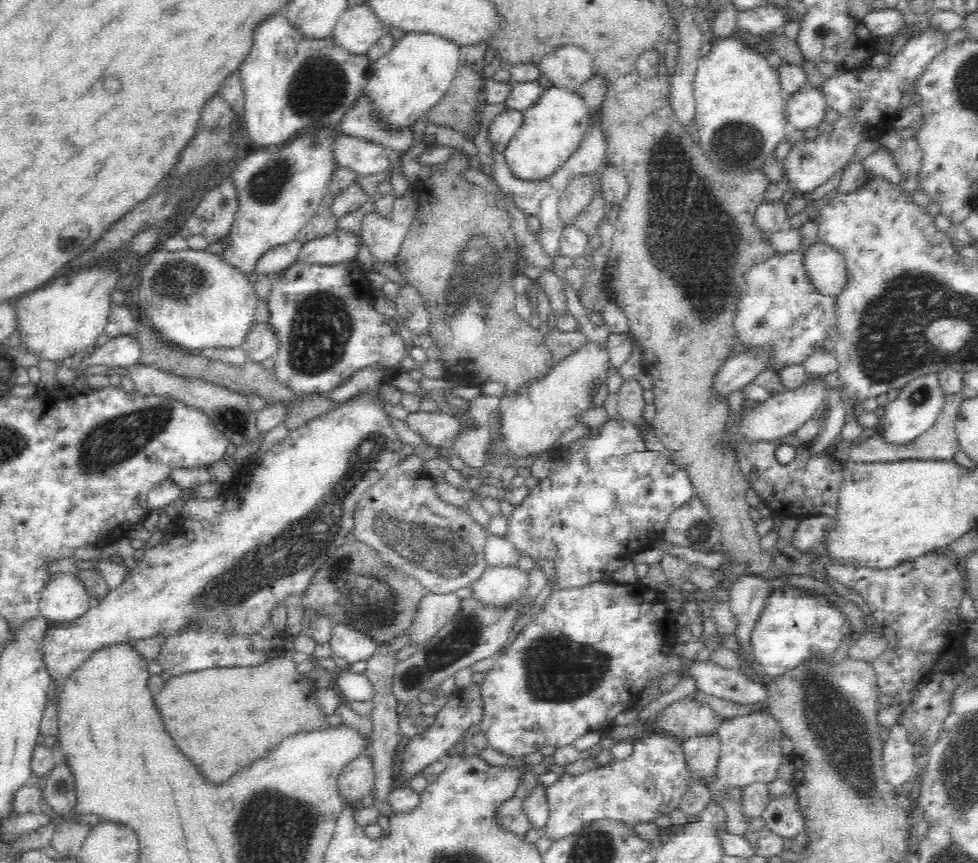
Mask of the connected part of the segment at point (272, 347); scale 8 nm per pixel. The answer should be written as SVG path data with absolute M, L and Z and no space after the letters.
M252 323L241 347L248 362L262 362L273 357L278 350L275 334L267 323Z

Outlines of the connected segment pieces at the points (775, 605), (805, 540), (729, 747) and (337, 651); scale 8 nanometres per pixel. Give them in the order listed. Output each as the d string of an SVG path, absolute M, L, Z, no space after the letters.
M784 584L784 586L778 586L776 590L772 591L766 601L767 604L762 609L762 614L756 622L756 628L752 632L752 653L754 653L756 662L762 664L762 668L764 668L764 672L769 679L795 667L809 654L820 653L820 655L834 656L834 652L840 646L842 638L852 633L850 630L851 624L846 615L830 600L818 597L815 592Z
M818 514L796 518L791 543L796 550L808 553L816 540L822 540L822 530L826 530L833 518Z
M755 713L751 716L726 719L719 726L721 754L718 758L718 781L706 785L713 800L728 797L726 789L744 788L754 782L768 784L778 777L778 770L784 759L781 740L785 735L780 724L768 713Z
M334 625L333 635L329 642L333 656L344 658L349 664L368 661L378 650L379 643L366 637L358 630L351 630L342 625Z

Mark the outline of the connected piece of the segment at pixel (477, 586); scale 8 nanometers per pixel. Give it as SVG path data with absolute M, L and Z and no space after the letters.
M517 564L510 566L488 566L482 573L482 576L471 585L472 596L486 603L494 603L498 607L500 605L507 605L509 602L518 600L526 594L526 590L530 588L528 576L528 572Z

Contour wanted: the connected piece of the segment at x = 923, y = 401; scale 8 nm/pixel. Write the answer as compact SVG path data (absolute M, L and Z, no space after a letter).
M936 373L914 379L900 389L898 396L888 402L880 421L878 433L890 445L906 445L924 434L936 422L941 411L943 396Z

